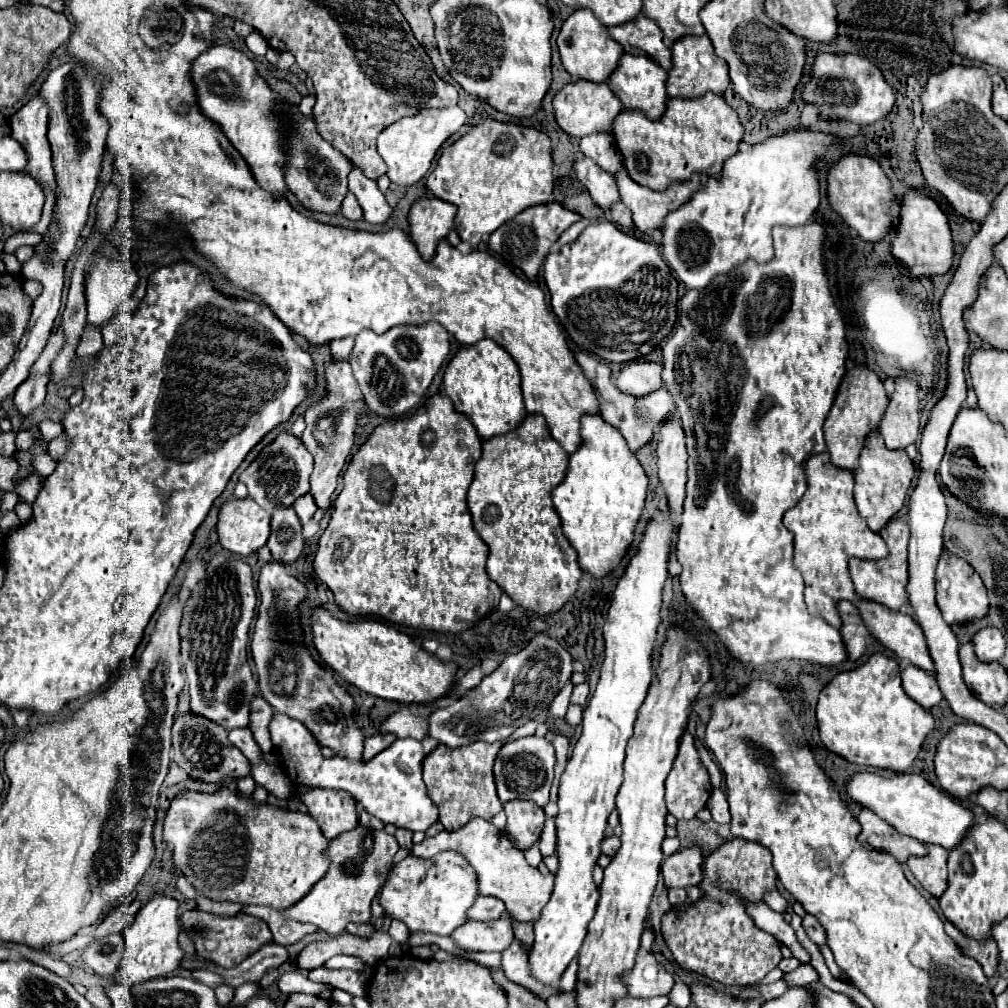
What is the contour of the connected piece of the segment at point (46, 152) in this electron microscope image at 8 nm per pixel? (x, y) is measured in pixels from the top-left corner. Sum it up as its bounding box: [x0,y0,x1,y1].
[10,95,56,191]

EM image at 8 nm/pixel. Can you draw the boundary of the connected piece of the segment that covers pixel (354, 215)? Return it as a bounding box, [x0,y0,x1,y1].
[342,191,362,221]

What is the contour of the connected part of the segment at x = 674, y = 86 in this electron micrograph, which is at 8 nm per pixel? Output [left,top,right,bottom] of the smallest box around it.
[668,35,730,97]

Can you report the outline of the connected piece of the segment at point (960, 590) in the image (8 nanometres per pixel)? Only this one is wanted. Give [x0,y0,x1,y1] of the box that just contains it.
[936,551,988,623]

